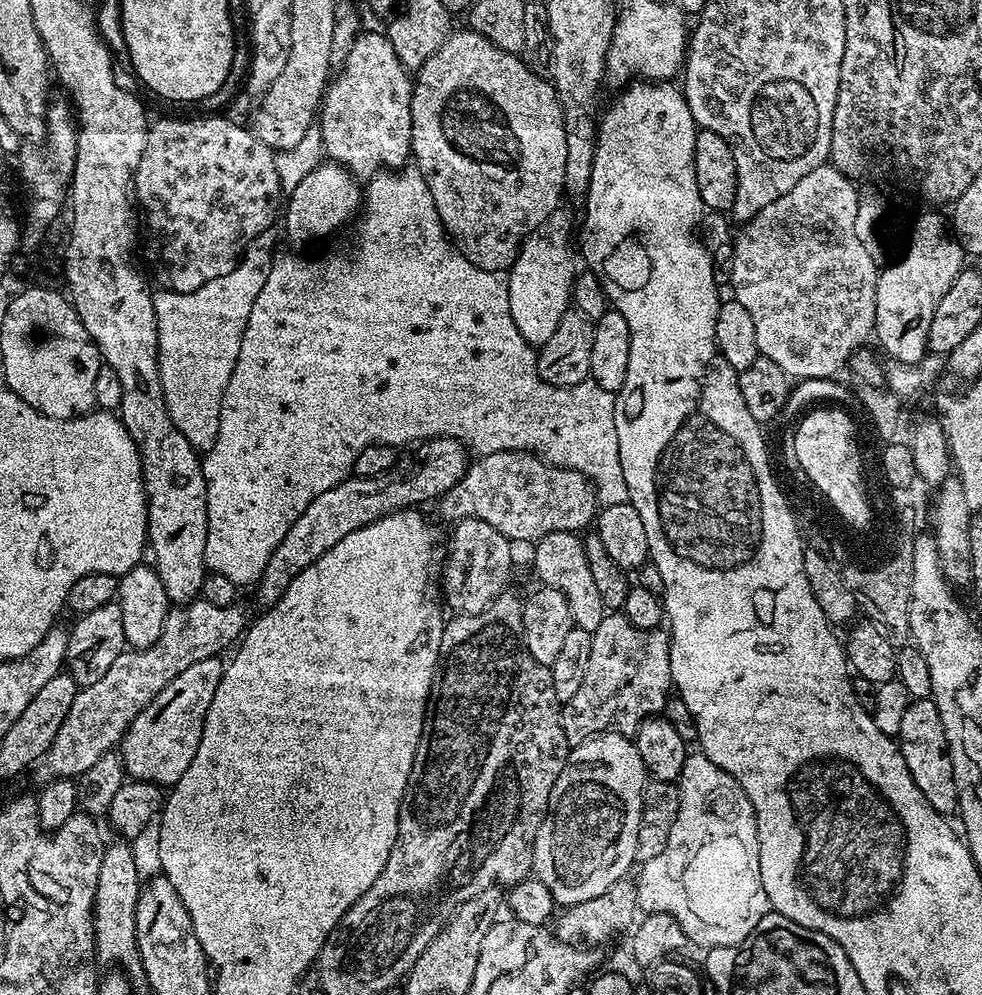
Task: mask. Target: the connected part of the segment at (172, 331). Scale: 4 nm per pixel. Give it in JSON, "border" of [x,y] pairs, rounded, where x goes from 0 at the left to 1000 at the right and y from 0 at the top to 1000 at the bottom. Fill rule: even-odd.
{"border":[[[280,228],[272,229],[244,256],[244,262],[236,268],[234,275],[214,279],[210,287],[201,293],[178,293],[172,289],[156,292],[157,316],[161,332],[161,364],[163,365],[163,383],[169,400],[169,408],[177,428],[185,432],[189,444],[207,456],[218,448],[222,440],[222,424],[226,416],[226,396],[230,396],[230,384],[238,376],[238,364],[242,360],[242,348],[246,348],[246,336],[255,320],[255,311],[263,299],[267,287],[271,287],[271,275],[275,275],[281,249]]]}

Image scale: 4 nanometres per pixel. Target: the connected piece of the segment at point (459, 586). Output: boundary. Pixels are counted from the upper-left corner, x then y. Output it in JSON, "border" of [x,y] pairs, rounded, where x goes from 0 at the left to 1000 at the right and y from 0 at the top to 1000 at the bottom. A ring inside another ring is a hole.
{"border":[[[486,519],[463,524],[460,544],[454,547],[454,562],[450,576],[450,603],[464,617],[487,617],[495,613],[507,602],[509,596],[518,590],[517,582],[521,579],[522,544],[515,542],[499,525],[491,525]]]}

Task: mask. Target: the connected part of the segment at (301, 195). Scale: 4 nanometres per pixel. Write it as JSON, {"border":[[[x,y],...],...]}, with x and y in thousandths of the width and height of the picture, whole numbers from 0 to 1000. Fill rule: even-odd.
{"border":[[[327,163],[322,170],[308,179],[308,183],[292,198],[291,217],[293,213],[294,235],[310,241],[313,237],[334,237],[337,233],[344,232],[354,220],[357,222],[368,212],[369,189],[368,186],[363,185],[366,185],[364,178],[359,177],[353,169],[347,169],[346,166],[337,163]]]}

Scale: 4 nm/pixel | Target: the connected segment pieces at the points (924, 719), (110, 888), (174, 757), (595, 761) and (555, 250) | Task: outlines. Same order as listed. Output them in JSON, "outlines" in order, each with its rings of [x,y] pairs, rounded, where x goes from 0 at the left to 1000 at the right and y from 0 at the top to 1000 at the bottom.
{"outlines":[[[[930,703],[925,709],[914,741],[916,757],[923,762],[923,774],[931,782],[931,790],[939,794],[939,802],[951,810],[951,814],[962,818],[975,815],[976,794],[971,790],[971,770],[967,766],[963,734],[959,734],[959,722],[955,710],[946,703]]],[[[118,842],[107,851],[104,874],[100,874],[98,915],[94,918],[98,935],[98,959],[103,966],[115,965],[131,982],[146,982],[147,972],[138,954],[138,908],[143,902],[145,883],[136,870],[133,847]]],[[[215,659],[206,661],[206,665],[198,665],[198,669],[189,669],[189,673],[185,673],[169,693],[162,695],[141,722],[136,722],[120,749],[126,762],[126,775],[133,783],[174,790],[189,778],[189,770],[193,770],[193,766],[198,766],[198,758],[202,758],[210,714],[214,714],[214,706],[218,706],[218,693],[222,693],[228,668],[229,664],[224,659]]],[[[626,734],[612,736],[610,740],[603,740],[601,743],[593,745],[592,748],[586,749],[579,755],[578,769],[574,771],[568,786],[562,791],[563,805],[557,820],[554,821],[552,830],[548,830],[548,838],[544,842],[544,850],[542,851],[542,876],[545,883],[550,884],[552,890],[556,890],[556,894],[560,894],[560,898],[566,904],[567,910],[577,911],[589,907],[598,907],[601,903],[609,903],[609,898],[615,897],[616,894],[621,894],[621,890],[625,890],[625,886],[636,883],[641,879],[640,875],[643,874],[644,868],[649,867],[650,830],[652,829],[652,819],[656,809],[657,787],[658,777],[654,762],[650,758],[647,747],[634,736]]],[[[571,207],[566,210],[548,231],[544,231],[534,240],[525,261],[516,270],[517,294],[519,295],[519,320],[523,320],[523,328],[527,328],[527,336],[536,340],[543,348],[555,346],[564,336],[568,324],[572,324],[572,316],[580,313],[582,301],[582,283],[587,280],[589,266],[582,262],[585,257],[585,229],[582,233],[582,217]]]]}

